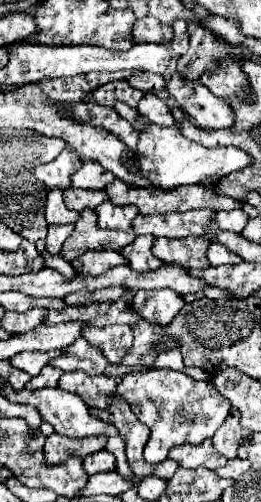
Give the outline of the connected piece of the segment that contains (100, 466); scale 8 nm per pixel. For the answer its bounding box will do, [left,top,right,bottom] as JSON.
[84,450,114,474]

